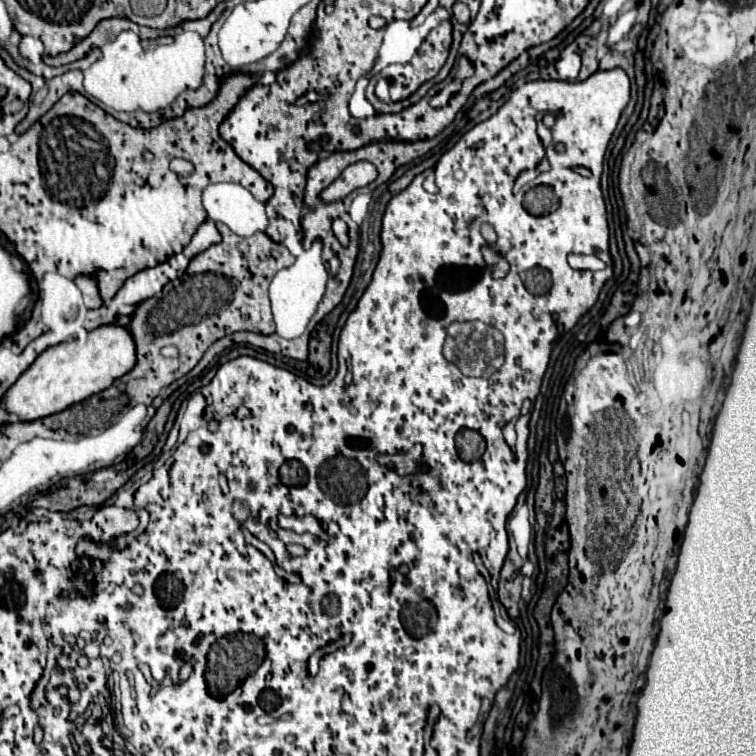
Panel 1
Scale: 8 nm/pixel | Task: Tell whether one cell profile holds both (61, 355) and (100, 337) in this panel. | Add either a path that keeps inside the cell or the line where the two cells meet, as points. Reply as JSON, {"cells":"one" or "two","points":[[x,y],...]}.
{"cells":"one","points":[[65,355]]}

